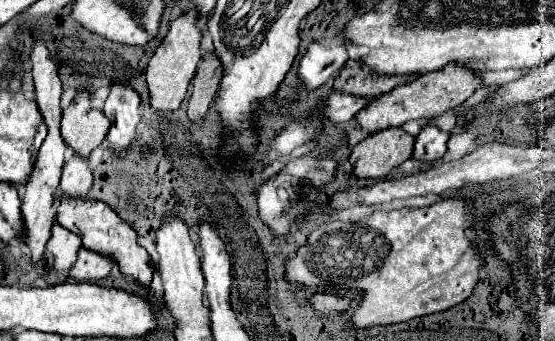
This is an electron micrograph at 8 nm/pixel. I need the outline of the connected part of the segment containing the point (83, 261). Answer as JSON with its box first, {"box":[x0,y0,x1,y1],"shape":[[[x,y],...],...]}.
{"box":[69,248,113,282],"shape":[[[81,248],[77,262],[69,274],[75,282],[97,282],[101,278],[107,278],[111,268],[113,268],[113,264],[109,258],[103,258],[101,254]]]}

